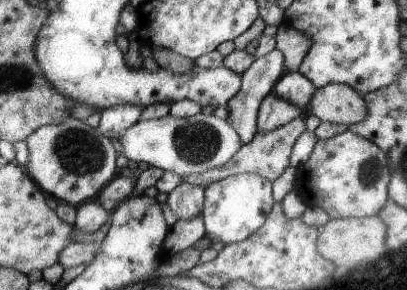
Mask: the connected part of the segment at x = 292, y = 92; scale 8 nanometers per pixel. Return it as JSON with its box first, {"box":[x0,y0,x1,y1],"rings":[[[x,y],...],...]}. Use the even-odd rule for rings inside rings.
{"box":[272,71,315,110],"rings":[[[286,71],[274,83],[272,92],[301,110],[307,106],[315,89],[315,86],[298,71]]]}

